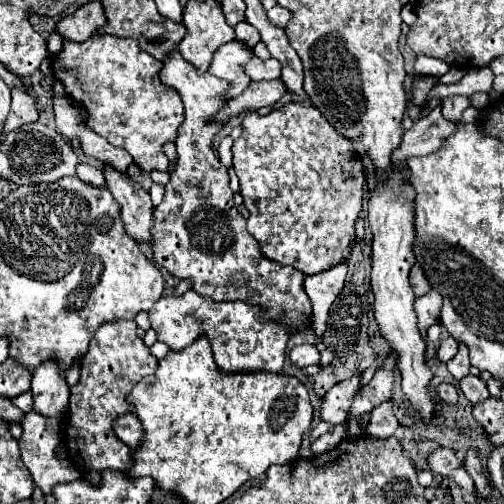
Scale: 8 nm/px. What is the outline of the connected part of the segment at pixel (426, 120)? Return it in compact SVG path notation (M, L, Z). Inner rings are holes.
M440 106L420 118L402 138L402 146L392 153L392 164L403 164L412 156L428 156L442 146L442 140L456 132L456 123L444 120Z

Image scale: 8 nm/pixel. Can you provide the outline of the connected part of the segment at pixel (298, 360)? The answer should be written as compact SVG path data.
M302 344L302 346L294 346L290 350L290 360L294 366L298 368L306 368L306 366L320 366L320 352L316 346L312 344Z

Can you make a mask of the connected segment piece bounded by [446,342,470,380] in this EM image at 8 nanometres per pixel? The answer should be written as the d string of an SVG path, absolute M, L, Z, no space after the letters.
M458 342L458 354L446 364L450 374L456 378L456 380L462 380L464 376L470 374L470 358L468 358L468 352L466 348L462 346L462 342Z

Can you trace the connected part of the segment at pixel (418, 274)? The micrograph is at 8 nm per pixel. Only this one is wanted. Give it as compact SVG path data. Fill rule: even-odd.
M418 264L410 270L410 286L412 286L416 296L422 296L422 294L426 294L430 290L430 284L428 284L426 276L422 274L422 266L418 266Z

